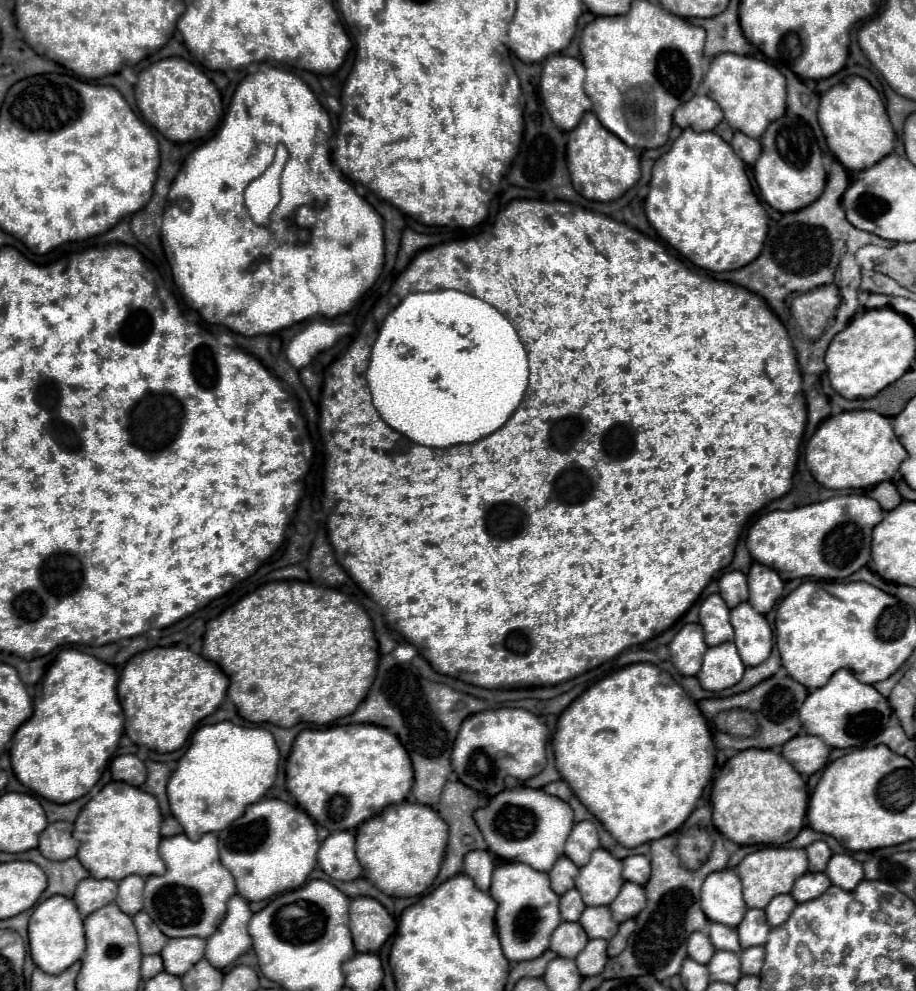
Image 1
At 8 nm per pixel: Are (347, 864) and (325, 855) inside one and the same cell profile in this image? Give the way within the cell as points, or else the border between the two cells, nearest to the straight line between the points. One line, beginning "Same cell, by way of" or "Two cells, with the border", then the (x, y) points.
Same cell, by way of (336, 859)

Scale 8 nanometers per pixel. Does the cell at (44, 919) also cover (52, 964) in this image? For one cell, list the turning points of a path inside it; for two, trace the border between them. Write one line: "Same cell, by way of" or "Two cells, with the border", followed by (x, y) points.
Same cell, by way of (51, 943)

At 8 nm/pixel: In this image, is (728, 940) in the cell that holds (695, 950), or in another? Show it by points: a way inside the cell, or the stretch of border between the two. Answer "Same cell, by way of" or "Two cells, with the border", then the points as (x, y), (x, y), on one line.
Two cells, with the border (707, 931), (709, 934), (709, 938), (711, 939), (712, 945), (715, 947), (715, 950)

